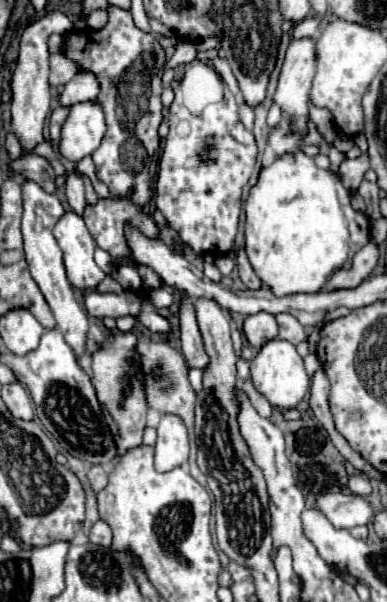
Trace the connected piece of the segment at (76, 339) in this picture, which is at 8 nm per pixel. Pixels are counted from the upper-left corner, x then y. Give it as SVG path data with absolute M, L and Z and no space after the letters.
M26 181L22 185L22 195L24 195L24 217L22 217L22 235L24 235L24 251L26 251L26 261L30 265L30 273L34 281L38 283L44 299L48 301L54 317L56 317L56 327L62 331L66 343L74 349L76 357L82 359L86 355L86 337L88 337L88 315L86 311L78 305L72 285L68 283L64 263L62 263L62 251L52 235L54 225L58 219L66 213L64 207L60 205L56 195L48 195L40 185L34 181Z

